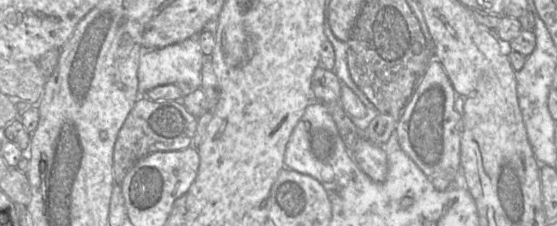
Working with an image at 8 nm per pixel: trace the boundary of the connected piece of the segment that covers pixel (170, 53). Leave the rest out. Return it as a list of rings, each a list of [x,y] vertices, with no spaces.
[[[198,35],[188,38],[180,43],[169,45],[157,50],[144,53],[138,67],[138,90],[141,96],[161,85],[176,84],[184,96],[199,89],[201,85],[201,69],[205,56],[200,48]]]

